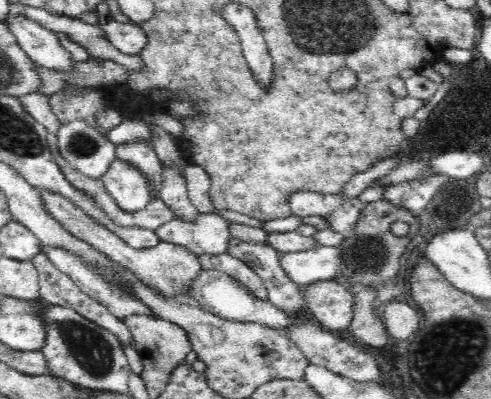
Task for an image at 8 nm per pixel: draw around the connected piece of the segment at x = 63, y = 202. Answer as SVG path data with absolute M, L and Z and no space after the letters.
M39 190L40 197L44 201L44 209L53 216L58 223L84 243L90 244L96 250L105 254L114 262L121 264L126 270L135 274L146 286L161 292L165 298L183 299L186 292L190 292L192 282L198 278L198 272L201 271L201 262L199 255L194 254L185 246L160 242L157 246L135 249L130 247L124 240L114 235L106 226L99 224L97 220L86 215L70 198L59 196L56 192L45 192Z

